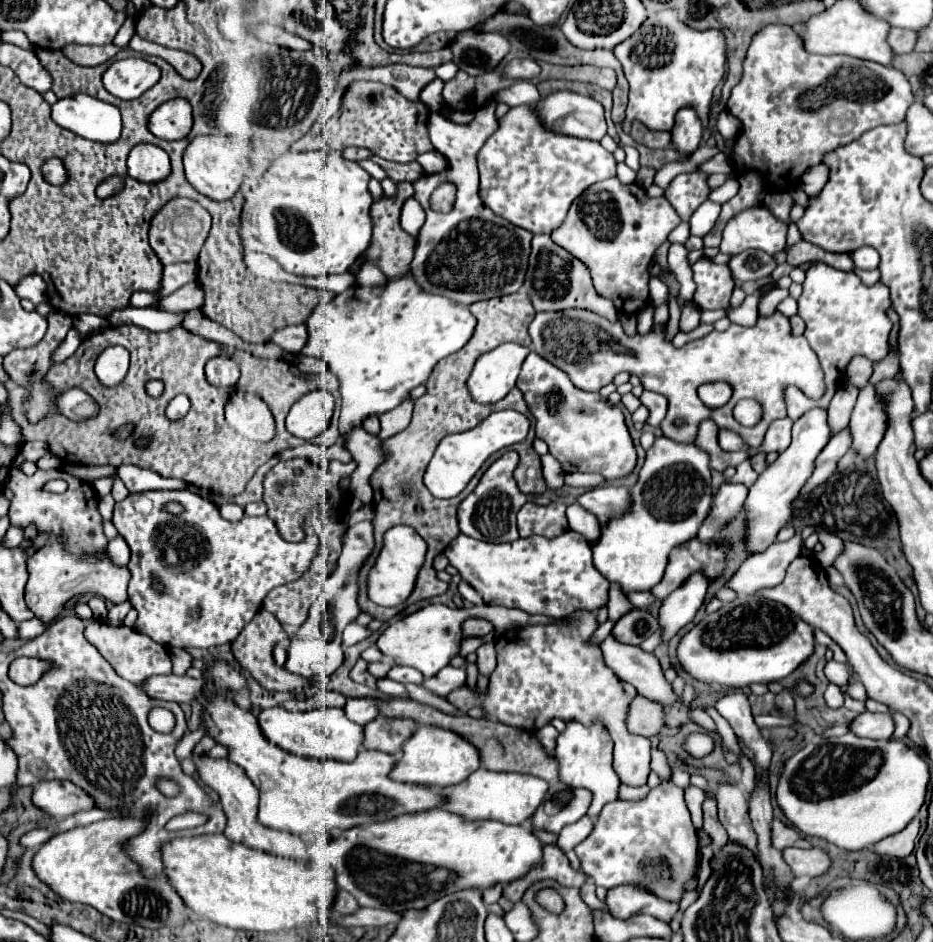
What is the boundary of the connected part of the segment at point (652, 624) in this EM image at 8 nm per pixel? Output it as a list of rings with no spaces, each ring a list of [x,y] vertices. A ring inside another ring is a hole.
[[[633,609],[615,623],[613,637],[621,643],[627,643],[627,645],[639,645],[651,633],[655,633],[657,627],[659,627],[659,621],[649,611]]]

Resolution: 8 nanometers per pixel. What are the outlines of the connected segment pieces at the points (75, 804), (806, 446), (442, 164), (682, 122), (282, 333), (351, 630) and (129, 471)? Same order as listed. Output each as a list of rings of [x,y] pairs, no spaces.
[[[41,781],[39,785],[35,785],[35,793],[33,793],[33,803],[47,811],[51,817],[55,817],[57,821],[65,819],[65,817],[71,817],[79,811],[89,811],[89,809],[95,809],[95,799],[89,797],[89,793],[85,793],[81,787],[77,787],[75,783],[71,781]]]
[[[811,409],[803,413],[795,425],[793,425],[793,443],[787,451],[779,455],[779,459],[769,465],[755,485],[749,489],[749,495],[745,499],[745,551],[749,555],[763,553],[769,545],[775,543],[777,533],[789,523],[789,517],[793,515],[793,499],[797,497],[799,489],[809,479],[809,473],[813,473],[813,461],[821,453],[821,449],[829,441],[829,425],[827,425],[827,411],[823,409]]]
[[[435,150],[423,153],[417,161],[423,165],[423,169],[427,171],[427,174],[439,173],[448,166],[447,159]]]
[[[685,105],[677,111],[675,127],[673,127],[671,135],[673,135],[673,145],[677,151],[693,153],[699,147],[701,135],[703,135],[703,125],[693,107]]]
[[[301,323],[301,325],[289,325],[289,327],[283,327],[279,329],[275,335],[273,335],[273,343],[277,343],[279,347],[283,347],[287,353],[295,353],[299,355],[301,349],[305,347],[309,335],[307,335],[307,325]]]
[[[353,623],[353,625],[349,625],[349,627],[345,629],[345,633],[343,633],[343,647],[349,647],[349,645],[355,645],[355,643],[359,643],[359,641],[367,639],[367,637],[369,637],[371,633],[373,633],[373,631],[371,631],[369,627]]]
[[[121,465],[117,467],[117,475],[127,485],[131,493],[137,491],[155,491],[155,489],[187,489],[187,483],[181,479],[161,477],[149,469],[141,469],[137,465]]]

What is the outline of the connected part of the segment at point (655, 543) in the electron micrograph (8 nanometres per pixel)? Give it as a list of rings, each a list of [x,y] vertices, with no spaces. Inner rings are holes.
[[[667,437],[655,439],[637,483],[631,487],[629,513],[609,521],[593,545],[595,569],[611,583],[619,583],[625,595],[631,591],[651,591],[663,579],[671,549],[697,535],[711,503],[709,455],[695,445],[675,443]]]

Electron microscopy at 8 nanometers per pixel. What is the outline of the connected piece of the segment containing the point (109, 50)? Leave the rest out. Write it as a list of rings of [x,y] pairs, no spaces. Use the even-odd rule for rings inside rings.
[[[65,45],[63,49],[63,55],[67,59],[71,59],[73,63],[77,65],[89,65],[89,67],[95,67],[95,65],[101,65],[105,61],[109,61],[117,51],[121,51],[119,47],[115,45],[103,45],[103,47],[89,47],[89,45]]]

